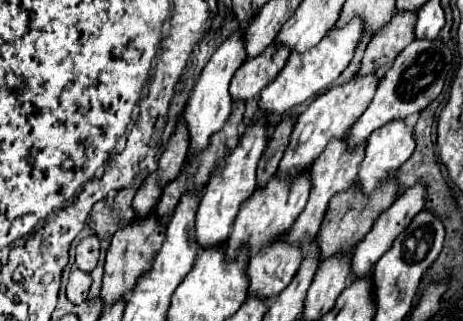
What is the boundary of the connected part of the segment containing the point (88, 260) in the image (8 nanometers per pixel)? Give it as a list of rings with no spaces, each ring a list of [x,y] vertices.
[[[94,235],[82,239],[80,245],[76,247],[76,265],[78,265],[78,269],[84,271],[84,273],[92,273],[92,269],[98,263],[98,253],[100,253],[100,243]]]

